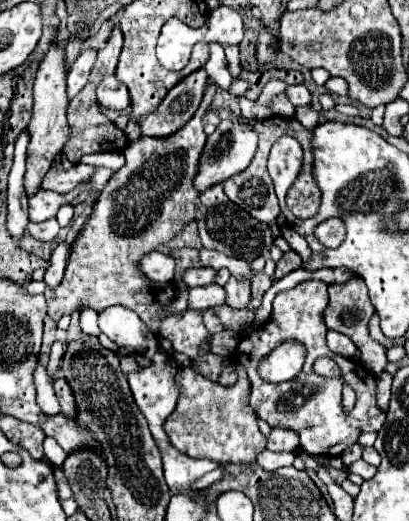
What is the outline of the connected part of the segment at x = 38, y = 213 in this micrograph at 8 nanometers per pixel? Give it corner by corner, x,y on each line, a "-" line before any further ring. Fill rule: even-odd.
30,201
30,221
42,223
56,217
58,209
68,201

